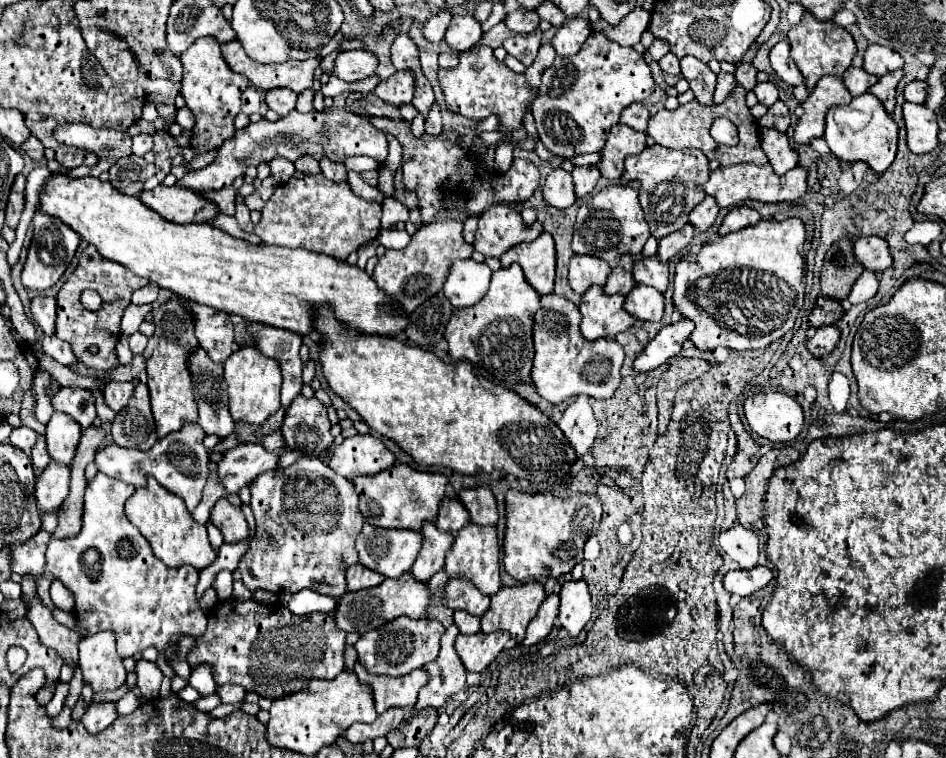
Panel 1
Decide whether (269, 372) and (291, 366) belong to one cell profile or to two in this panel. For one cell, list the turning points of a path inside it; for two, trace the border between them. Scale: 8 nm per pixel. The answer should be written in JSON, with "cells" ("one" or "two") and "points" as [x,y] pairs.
{"cells":"two","points":[[256,348],[258,353],[261,353],[264,357],[271,357],[280,366],[282,378],[281,398]]}

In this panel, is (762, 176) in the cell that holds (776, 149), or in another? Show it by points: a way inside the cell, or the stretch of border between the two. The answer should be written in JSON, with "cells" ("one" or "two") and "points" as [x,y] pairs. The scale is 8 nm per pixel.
{"cells":"two","points":[[768,163],[772,166],[772,169],[774,170],[774,173],[776,173],[776,175],[785,175],[788,171],[794,169],[794,167],[799,166]]}

